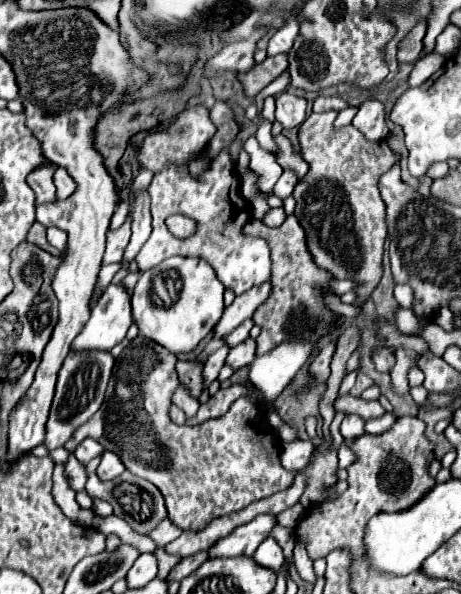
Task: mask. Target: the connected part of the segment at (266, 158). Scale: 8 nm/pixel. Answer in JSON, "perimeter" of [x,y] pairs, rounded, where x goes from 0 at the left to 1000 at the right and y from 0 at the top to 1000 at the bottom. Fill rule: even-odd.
{"perimeter":[[[547,229],[529,239],[529,253],[542,259],[542,283],[564,293],[560,316],[568,323],[586,323],[603,300],[612,296],[612,279],[599,273],[590,256],[577,256],[564,249],[560,236]]]}

